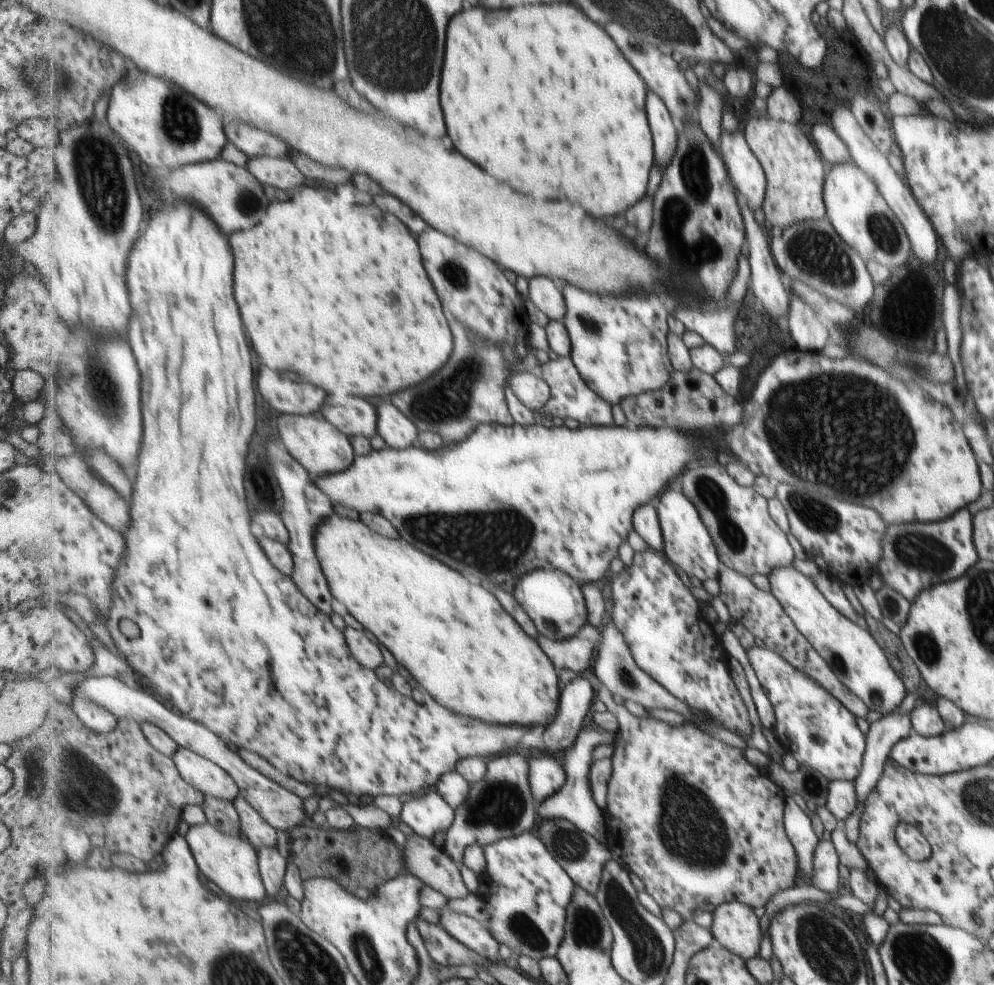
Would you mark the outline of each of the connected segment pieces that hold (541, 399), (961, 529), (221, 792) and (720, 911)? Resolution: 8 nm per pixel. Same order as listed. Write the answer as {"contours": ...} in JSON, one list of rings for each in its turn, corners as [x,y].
{"contours":[[[[539,370],[521,371],[514,373],[510,385],[519,400],[531,410],[543,410],[550,401],[550,384],[541,376]]],[[[959,510],[958,513],[947,518],[947,522],[891,526],[891,530],[887,530],[887,558],[882,558],[879,565],[879,577],[884,580],[885,586],[896,590],[908,601],[912,601],[925,589],[959,578],[978,559],[977,548],[974,542],[971,542],[971,516],[967,514],[967,510]]],[[[181,746],[173,759],[182,777],[205,795],[233,801],[241,794],[238,782],[211,759]]],[[[729,901],[719,905],[711,915],[710,932],[715,945],[744,960],[757,956],[761,934],[750,907]]]]}

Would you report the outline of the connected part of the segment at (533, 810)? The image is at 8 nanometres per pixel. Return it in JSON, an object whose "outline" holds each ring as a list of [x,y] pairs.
{"outline":[[[523,754],[499,755],[487,759],[487,772],[484,777],[470,786],[467,800],[454,809],[455,818],[453,824],[446,832],[446,844],[444,850],[447,851],[456,861],[463,864],[464,852],[469,845],[481,845],[486,847],[494,842],[518,837],[523,833],[535,832],[539,824],[538,804],[532,793],[530,783],[530,762]]]}

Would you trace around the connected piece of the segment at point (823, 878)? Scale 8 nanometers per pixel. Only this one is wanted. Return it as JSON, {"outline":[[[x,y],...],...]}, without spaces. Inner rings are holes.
{"outline":[[[821,839],[815,845],[812,863],[814,866],[814,880],[812,886],[825,891],[833,892],[837,885],[837,852],[831,841]]]}

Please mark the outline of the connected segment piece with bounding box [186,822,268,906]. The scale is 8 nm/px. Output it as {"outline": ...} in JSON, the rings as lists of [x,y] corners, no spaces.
{"outline":[[[207,822],[192,826],[186,836],[200,871],[212,882],[219,884],[235,900],[255,902],[265,900],[268,892],[262,879],[258,851],[250,838],[243,832],[232,835]]]}

